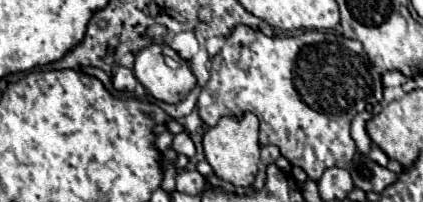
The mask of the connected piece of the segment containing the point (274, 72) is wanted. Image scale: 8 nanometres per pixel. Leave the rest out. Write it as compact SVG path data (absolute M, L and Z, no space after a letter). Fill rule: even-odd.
M237 26L225 40L221 52L211 60L209 82L203 86L197 110L205 126L215 126L223 116L241 118L245 112L253 112L260 122L260 144L275 144L293 166L307 172L311 180L319 180L325 168L347 168L353 154L355 142L349 134L355 108L365 108L369 92L375 92L375 80L371 76L369 58L357 40L349 40L341 34L303 32L291 38L269 38L249 26Z

